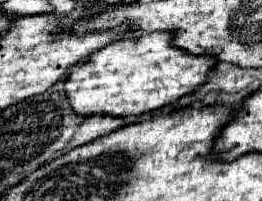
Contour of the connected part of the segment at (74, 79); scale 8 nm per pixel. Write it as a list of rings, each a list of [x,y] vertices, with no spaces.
[[[151,32],[141,38],[121,38],[95,52],[87,62],[71,68],[65,82],[71,108],[81,116],[111,114],[137,116],[177,102],[207,82],[209,70],[217,64],[213,56],[193,56],[173,46],[171,32]]]

